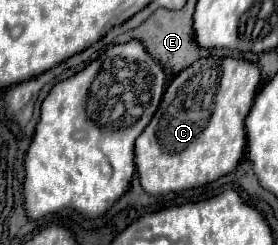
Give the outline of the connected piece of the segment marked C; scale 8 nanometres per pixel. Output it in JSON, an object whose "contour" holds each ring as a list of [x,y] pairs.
{"contour":[[[201,58],[197,60],[195,64],[191,64],[189,68],[185,68],[183,72],[179,72],[171,84],[167,86],[163,98],[161,98],[161,104],[155,112],[155,116],[151,118],[151,122],[147,124],[147,128],[143,130],[143,134],[135,140],[135,166],[137,166],[137,174],[139,174],[139,180],[141,180],[141,186],[145,188],[145,192],[157,196],[157,194],[167,194],[167,192],[181,192],[181,190],[187,190],[187,188],[195,188],[195,186],[203,186],[203,184],[209,184],[229,172],[233,172],[239,164],[239,160],[243,158],[243,152],[245,152],[245,116],[249,114],[251,110],[251,104],[253,104],[253,98],[257,94],[257,88],[259,88],[259,78],[261,78],[261,68],[253,62],[247,62],[247,60],[235,60],[235,58]]]}

